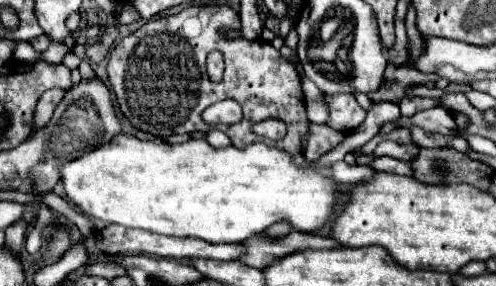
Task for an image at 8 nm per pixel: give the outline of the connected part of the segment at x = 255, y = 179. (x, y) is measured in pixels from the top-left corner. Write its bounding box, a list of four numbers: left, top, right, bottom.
[59,133,335,243]

